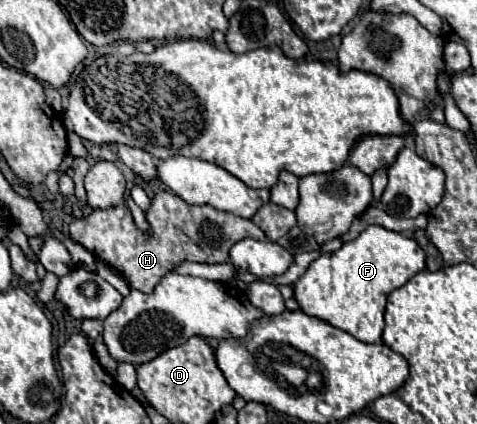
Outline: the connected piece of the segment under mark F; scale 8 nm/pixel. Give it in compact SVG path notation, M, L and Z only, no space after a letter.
M372 225L338 251L312 261L308 271L294 283L294 297L308 315L320 317L364 343L380 343L388 293L406 285L422 269L426 269L426 255L416 239Z

